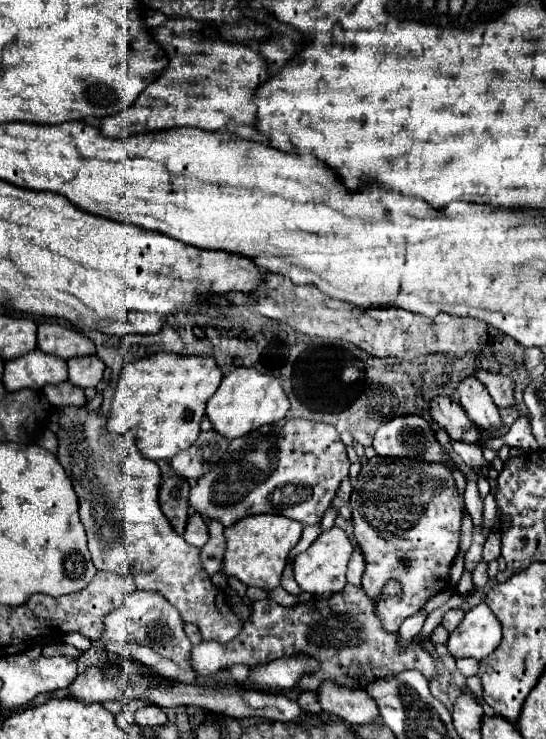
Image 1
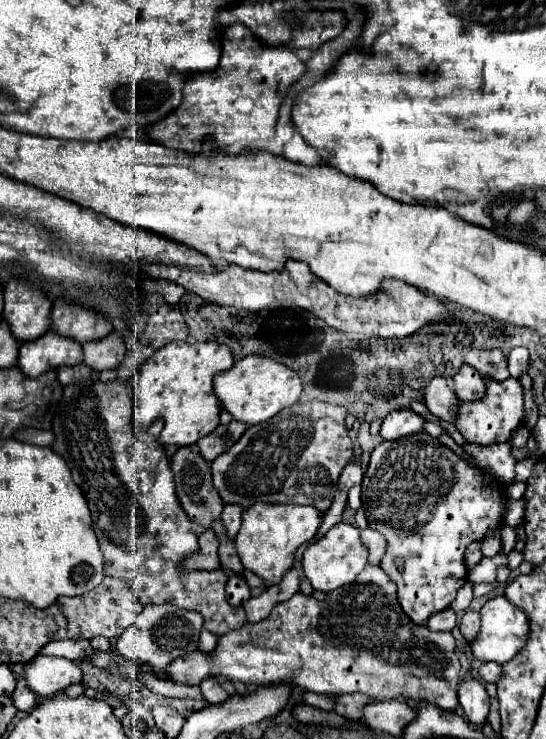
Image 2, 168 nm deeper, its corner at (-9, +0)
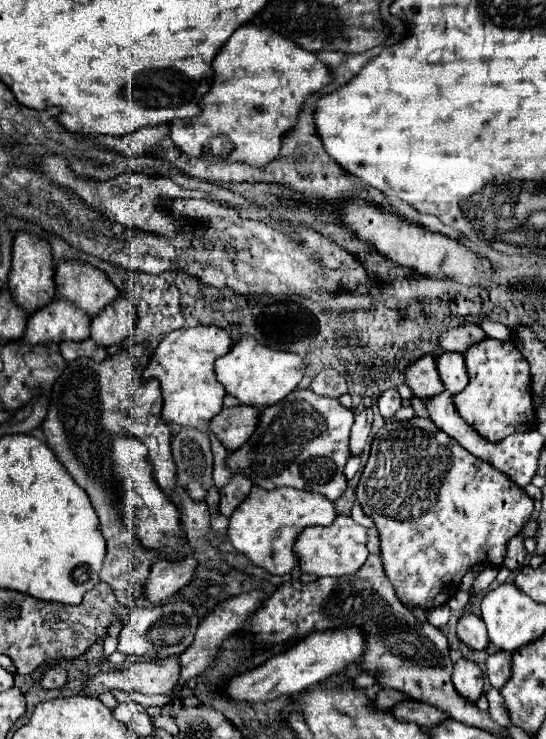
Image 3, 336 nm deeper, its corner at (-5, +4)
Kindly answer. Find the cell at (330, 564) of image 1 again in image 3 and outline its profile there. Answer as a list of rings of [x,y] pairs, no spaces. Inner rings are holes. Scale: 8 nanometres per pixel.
[[[336,516],[330,526],[308,526],[304,528],[296,542],[294,552],[298,558],[298,566],[306,574],[314,574],[318,578],[322,576],[348,576],[356,572],[364,560],[368,558],[366,550],[366,528],[358,526],[350,516]]]

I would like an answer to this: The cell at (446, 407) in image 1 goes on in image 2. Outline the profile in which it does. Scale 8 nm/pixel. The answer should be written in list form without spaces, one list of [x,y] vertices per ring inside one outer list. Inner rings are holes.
[[[434,376],[426,390],[424,390],[424,404],[428,406],[428,410],[438,416],[440,420],[446,422],[454,422],[456,418],[456,406],[458,406],[458,398],[452,392],[450,384],[446,378],[442,376]]]

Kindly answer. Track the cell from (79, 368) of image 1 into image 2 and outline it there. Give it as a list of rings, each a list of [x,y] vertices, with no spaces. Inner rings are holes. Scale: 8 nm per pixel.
[[[116,332],[108,334],[104,340],[92,340],[92,344],[84,344],[84,364],[94,370],[116,368],[126,356],[126,342]]]

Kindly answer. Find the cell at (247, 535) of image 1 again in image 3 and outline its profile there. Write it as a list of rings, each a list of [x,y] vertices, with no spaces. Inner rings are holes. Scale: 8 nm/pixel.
[[[252,488],[248,500],[244,500],[230,518],[228,538],[232,546],[252,564],[264,568],[270,574],[284,576],[296,568],[296,556],[292,552],[292,546],[298,532],[306,526],[328,526],[332,524],[334,516],[334,504],[328,502],[328,498],[324,496],[300,492],[294,488]]]

